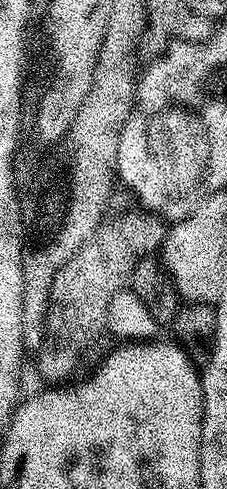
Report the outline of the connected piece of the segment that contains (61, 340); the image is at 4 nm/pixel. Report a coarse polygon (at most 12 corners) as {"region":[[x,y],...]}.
{"region":[[106,213],[51,280],[37,370],[61,384],[167,226]]}

